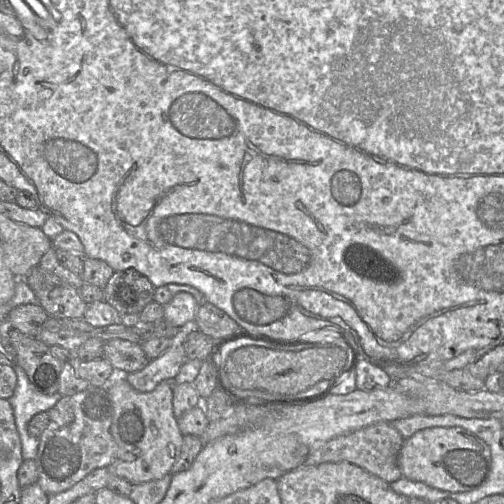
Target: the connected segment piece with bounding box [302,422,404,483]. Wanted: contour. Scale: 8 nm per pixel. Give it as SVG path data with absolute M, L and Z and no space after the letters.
M377 422L326 441L310 452L302 465L347 461L378 476L387 483L392 483L403 477L398 466L398 455L403 443L404 438L392 423Z

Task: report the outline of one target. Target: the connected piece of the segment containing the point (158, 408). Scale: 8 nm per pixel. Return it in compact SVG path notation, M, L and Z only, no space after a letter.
M117 376L106 389L113 408L110 432L117 444L112 473L133 486L170 474L183 443L173 412L173 382L163 381L151 392L139 392L123 376Z

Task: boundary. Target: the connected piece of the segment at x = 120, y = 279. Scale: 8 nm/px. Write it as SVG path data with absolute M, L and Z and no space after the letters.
M134 268L115 271L104 288L105 301L120 315L138 314L154 300L155 287Z

